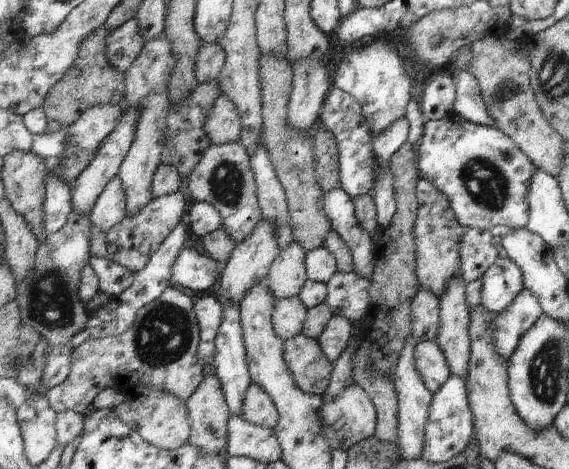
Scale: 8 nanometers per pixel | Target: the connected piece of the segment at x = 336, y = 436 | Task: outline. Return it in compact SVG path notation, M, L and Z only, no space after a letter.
M355 383L347 386L340 396L332 400L327 400L322 395L320 419L324 429L323 435L332 449L341 448L347 451L358 441L376 433L377 414L374 403L367 397L366 391Z

